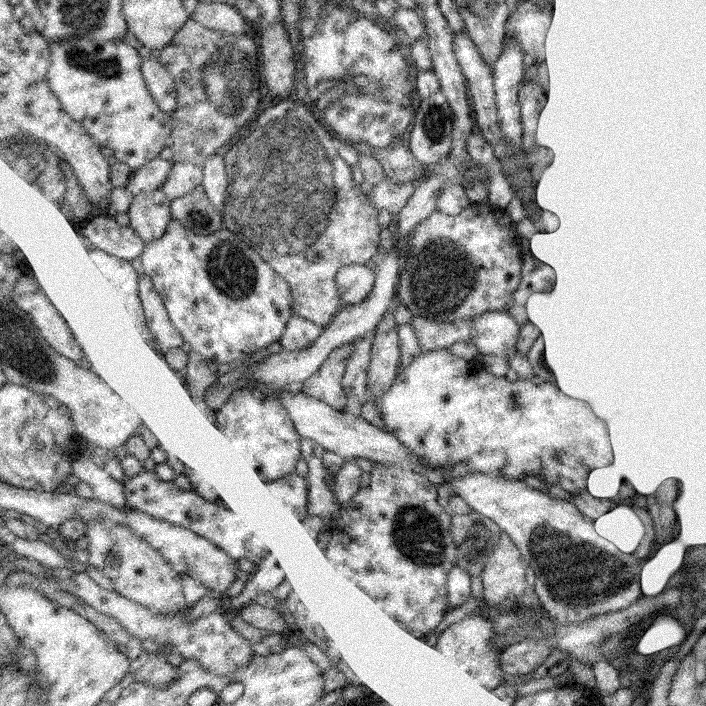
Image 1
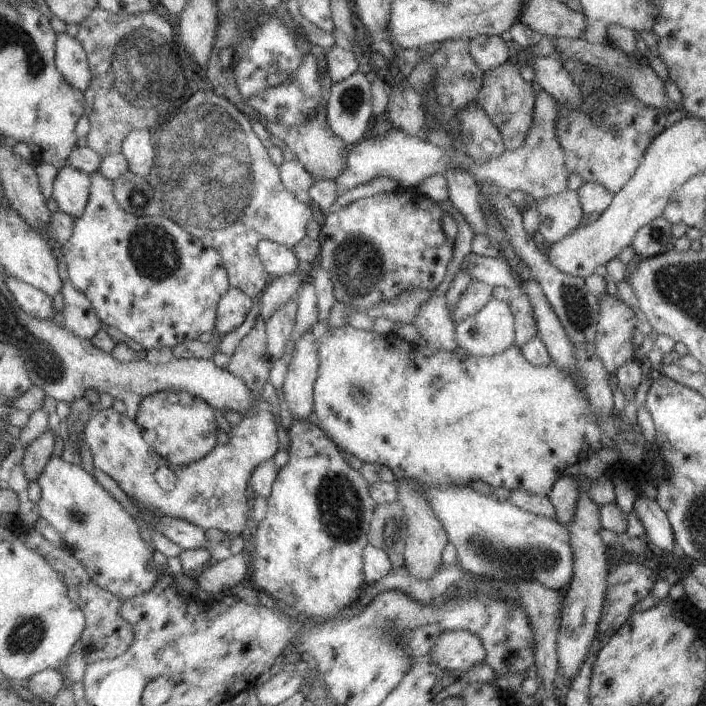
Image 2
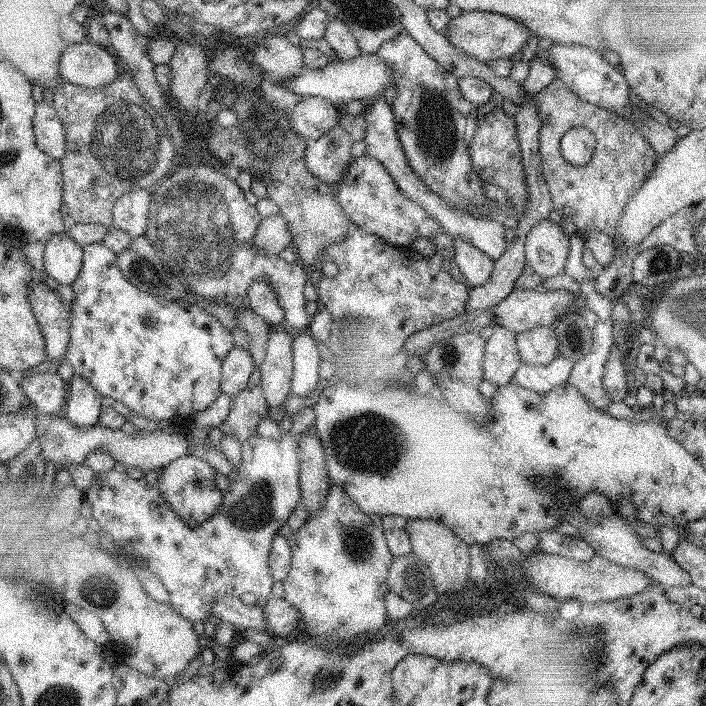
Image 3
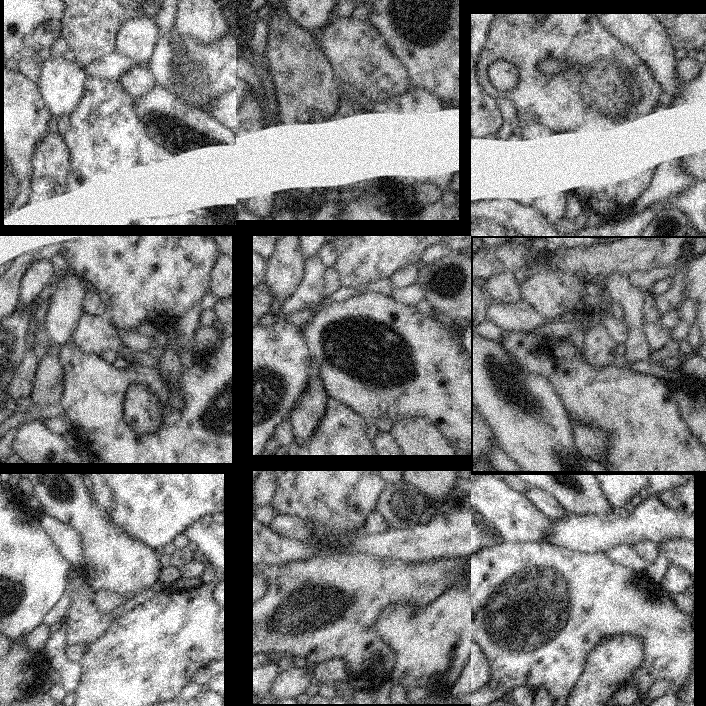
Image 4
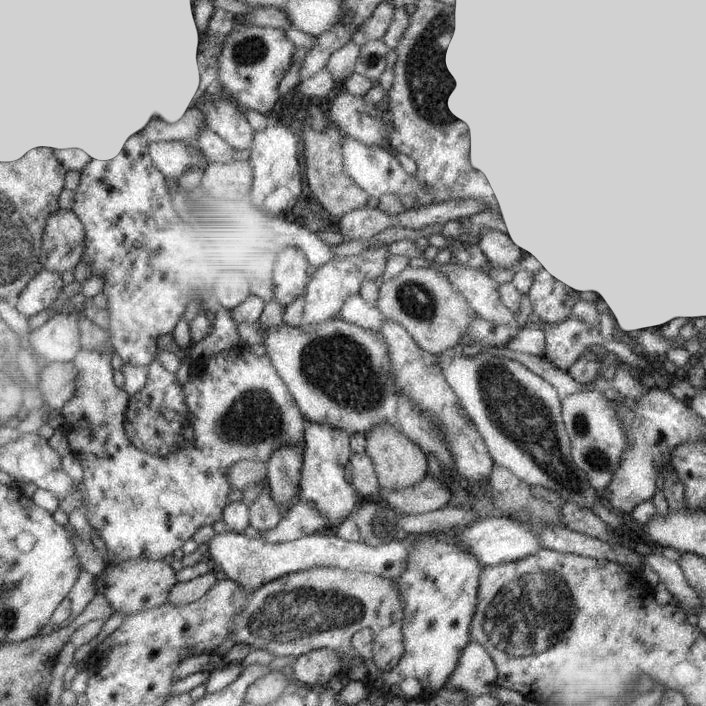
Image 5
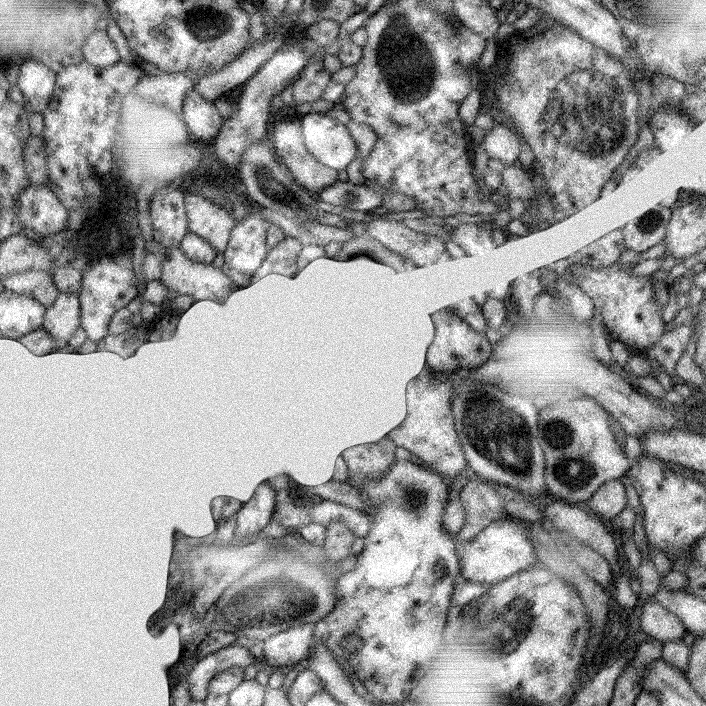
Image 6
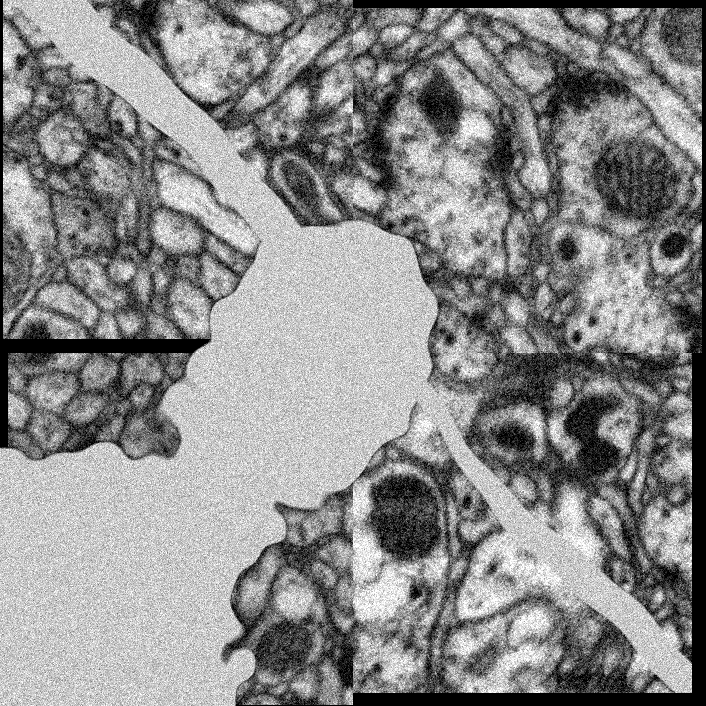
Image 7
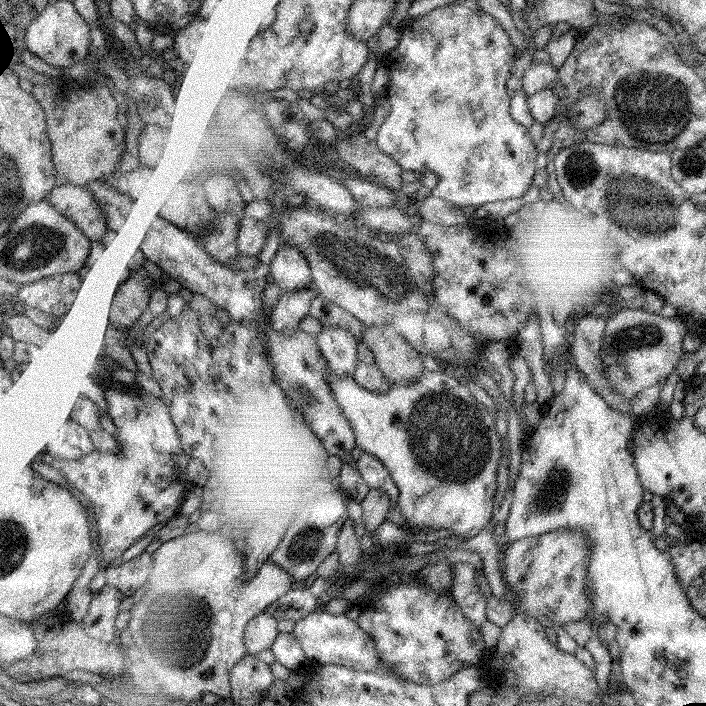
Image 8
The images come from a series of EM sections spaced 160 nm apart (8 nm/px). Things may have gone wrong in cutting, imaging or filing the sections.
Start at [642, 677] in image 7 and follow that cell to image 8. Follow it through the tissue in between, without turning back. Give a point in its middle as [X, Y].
[691, 558]

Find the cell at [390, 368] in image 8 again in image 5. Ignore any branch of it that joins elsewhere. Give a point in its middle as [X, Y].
[398, 463]

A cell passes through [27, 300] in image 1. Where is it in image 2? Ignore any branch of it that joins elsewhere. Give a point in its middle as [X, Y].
[36, 303]

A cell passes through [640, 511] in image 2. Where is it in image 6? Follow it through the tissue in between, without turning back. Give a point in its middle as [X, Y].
[698, 617]

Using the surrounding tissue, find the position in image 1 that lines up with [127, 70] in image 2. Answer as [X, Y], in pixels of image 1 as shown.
[206, 80]

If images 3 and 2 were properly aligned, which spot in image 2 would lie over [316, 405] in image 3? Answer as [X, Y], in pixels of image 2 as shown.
[305, 347]

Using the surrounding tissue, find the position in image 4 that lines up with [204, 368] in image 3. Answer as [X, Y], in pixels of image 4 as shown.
[198, 274]

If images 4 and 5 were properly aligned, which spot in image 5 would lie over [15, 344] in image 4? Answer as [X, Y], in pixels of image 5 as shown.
[20, 360]

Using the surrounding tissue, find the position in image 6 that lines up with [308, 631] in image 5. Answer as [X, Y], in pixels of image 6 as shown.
[273, 627]

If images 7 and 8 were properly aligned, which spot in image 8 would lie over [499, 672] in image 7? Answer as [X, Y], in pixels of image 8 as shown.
[550, 582]

